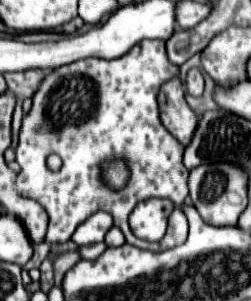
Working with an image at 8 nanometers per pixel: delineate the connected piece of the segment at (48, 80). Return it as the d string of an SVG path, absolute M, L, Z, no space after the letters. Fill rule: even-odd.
M142 42L126 56L114 60L82 58L78 62L54 68L44 76L40 88L34 94L32 108L24 116L22 120L24 124L20 128L20 140L16 146L16 162L20 164L20 172L16 176L16 190L20 196L36 200L48 212L50 222L48 222L48 232L44 236L46 244L68 242L74 230L98 210L112 214L114 226L122 230L126 242L142 250L160 252L160 250L174 248L186 240L188 222L182 212L182 204L188 196L188 170L182 164L184 146L180 146L180 142L176 142L176 138L164 128L158 108L160 88L178 76L180 76L180 68L168 60L164 42ZM50 154L58 154L62 158L62 168L58 172L46 166L46 158ZM112 156L126 156L128 166L136 168L136 180L132 178L128 186L120 192L112 192L100 182L100 162ZM144 198L168 198L174 202L174 212L170 214L166 236L160 242L146 242L136 238L128 226L130 212Z

